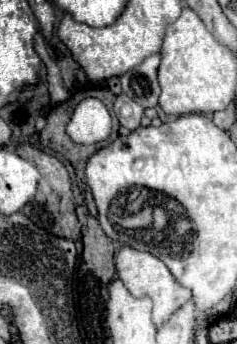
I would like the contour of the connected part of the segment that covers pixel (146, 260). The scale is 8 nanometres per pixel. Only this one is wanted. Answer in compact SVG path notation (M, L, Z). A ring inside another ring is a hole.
M123 247L117 253L115 267L117 267L119 279L123 281L123 285L129 289L129 293L133 297L151 297L153 299L153 323L157 327L161 327L177 309L181 309L191 299L189 289L181 287L173 279L171 271L165 267L165 263L161 259L157 259L155 255L151 255L151 253L137 251L137 249L131 249L131 247Z

